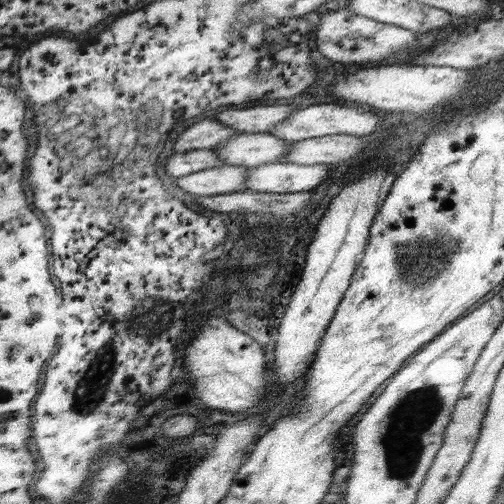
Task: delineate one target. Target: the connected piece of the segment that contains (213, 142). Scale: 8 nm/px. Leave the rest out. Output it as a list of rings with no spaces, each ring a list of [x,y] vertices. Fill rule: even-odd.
[[[202,119],[177,136],[173,150],[174,152],[188,152],[216,149],[236,133],[238,132],[217,120]]]

